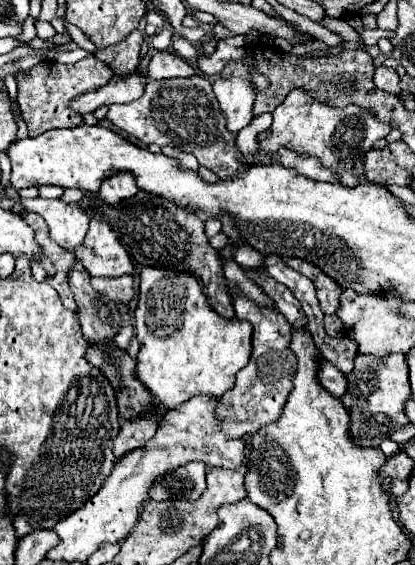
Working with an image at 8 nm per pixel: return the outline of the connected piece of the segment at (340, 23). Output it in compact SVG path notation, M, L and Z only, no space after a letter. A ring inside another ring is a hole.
M326 16L322 20L322 26L328 28L328 30L332 30L332 32L336 32L336 34L340 34L344 40L358 40L360 42L360 36L356 34L356 30L346 20L334 20L334 18Z

